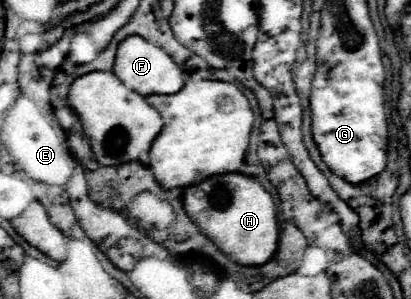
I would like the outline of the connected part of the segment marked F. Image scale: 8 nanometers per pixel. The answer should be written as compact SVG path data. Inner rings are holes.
M127 36L119 46L115 54L113 74L131 90L139 92L141 96L149 94L175 94L185 84L187 74L163 52L159 46L143 40L141 36Z

